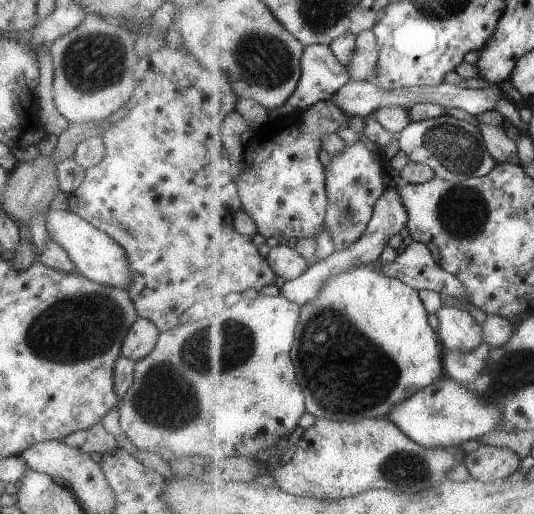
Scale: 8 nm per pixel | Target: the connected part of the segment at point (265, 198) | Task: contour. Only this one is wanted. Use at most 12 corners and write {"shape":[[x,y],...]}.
{"shape":[[334,101],[245,142],[237,185],[259,232],[316,239],[328,212]]}

